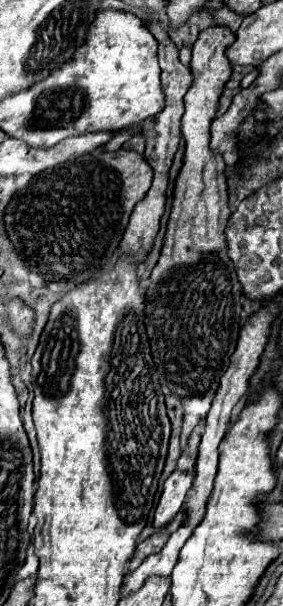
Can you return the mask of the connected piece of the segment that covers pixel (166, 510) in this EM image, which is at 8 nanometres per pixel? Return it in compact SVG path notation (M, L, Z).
M175 470L165 480L163 494L161 494L161 500L159 500L157 510L155 510L153 528L163 528L165 524L169 524L173 520L173 516L181 510L191 484L193 484L193 474L181 472L181 470Z

